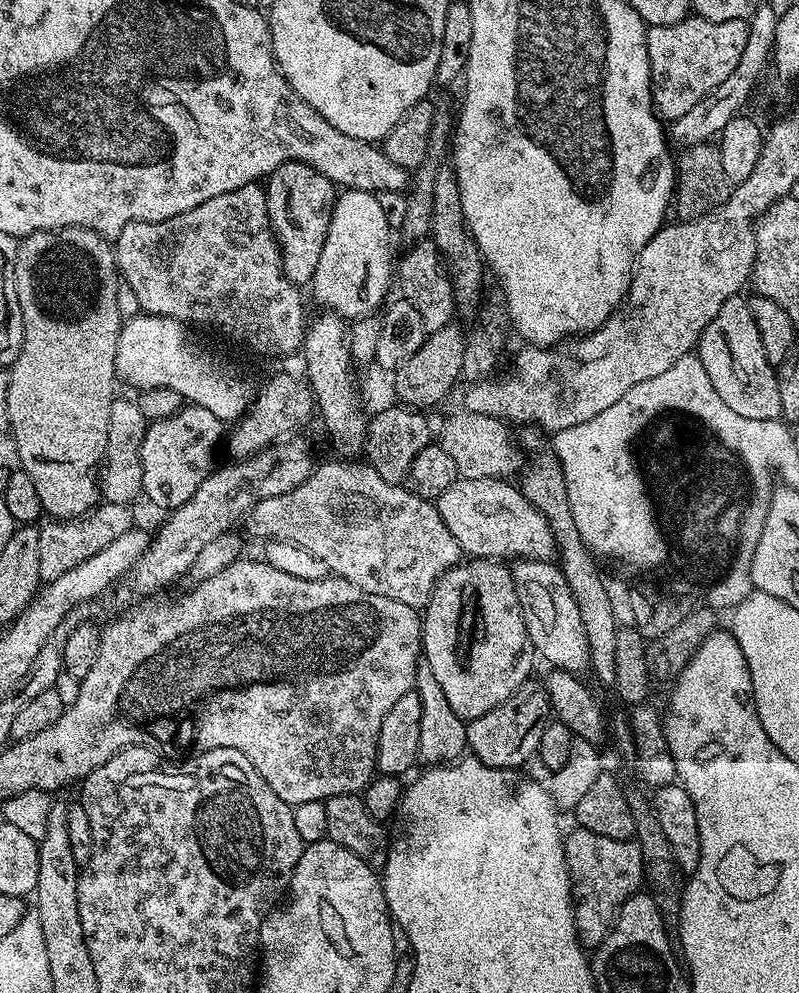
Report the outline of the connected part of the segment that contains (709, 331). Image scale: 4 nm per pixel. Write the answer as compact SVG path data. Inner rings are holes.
M743 295L731 296L722 310L714 314L714 322L710 322L700 335L698 355L702 366L706 366L710 386L718 390L718 398L722 398L734 414L759 420L781 419L776 368L766 358L766 350L762 350L762 338L758 338L758 326L754 326L754 314Z

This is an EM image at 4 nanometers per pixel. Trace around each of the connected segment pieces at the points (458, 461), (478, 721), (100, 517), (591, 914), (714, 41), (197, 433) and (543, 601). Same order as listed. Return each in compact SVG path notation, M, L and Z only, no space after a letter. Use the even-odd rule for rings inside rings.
M457 410L441 428L438 428L438 442L450 458L454 458L454 466L458 466L461 477L470 478L512 478L521 471L519 443L512 441L513 429L505 421L494 418L490 414L474 414Z
M536 678L529 679L528 683L514 690L514 694L506 698L506 702L494 706L494 710L478 718L467 721L467 751L491 768L523 769L523 764L539 753L542 730L546 730L553 716L552 703L543 683Z
M100 502L91 512L87 512L85 516L79 516L77 520L57 520L48 522L46 526L43 525L40 528L36 551L40 559L38 571L41 581L47 582L54 578L62 578L66 570L74 570L78 562L86 562L86 558L94 558L98 550L103 550L105 546L110 546L110 542L126 534L126 530L134 527L132 510L127 504Z
M579 826L564 836L564 857L572 883L572 909L576 919L576 936L585 949L595 950L612 933L620 908L644 884L642 850L635 839L602 838Z
M695 14L670 26L649 27L646 54L650 58L652 107L657 116L668 122L682 118L682 114L702 102L718 82L726 82L742 59L742 50L746 50L747 33L746 20L710 22Z
M189 403L170 418L153 420L142 438L143 495L163 510L171 510L190 502L194 490L214 470L216 447L221 447L226 436L225 421L219 420L210 410Z
M520 558L513 564L516 565L511 565L510 571L514 578L518 602L522 606L526 630L530 634L530 642L537 657L561 672L587 673L591 660L586 629L582 626L582 614L578 614L578 602L574 602L574 594L562 570L555 563L546 560Z

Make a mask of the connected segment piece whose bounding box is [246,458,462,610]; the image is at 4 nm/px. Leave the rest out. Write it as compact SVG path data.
M332 458L321 468L313 467L302 486L294 486L294 490L278 494L278 498L258 502L248 513L247 524L249 534L261 536L261 541L285 540L297 544L326 562L329 573L354 582L354 586L370 594L394 598L417 610L427 605L437 580L462 560L458 542L446 530L446 522L442 522L442 514L438 514L433 501L423 500L407 486L386 482L367 462L349 462L344 458Z

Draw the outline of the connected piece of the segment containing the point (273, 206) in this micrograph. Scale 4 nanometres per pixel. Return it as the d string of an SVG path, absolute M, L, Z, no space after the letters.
M291 160L278 166L278 170L267 177L264 193L286 278L297 286L311 285L314 270L318 270L318 258L322 258L322 246L326 246L326 234L330 230L330 218L338 195L337 185L318 174L318 170Z

